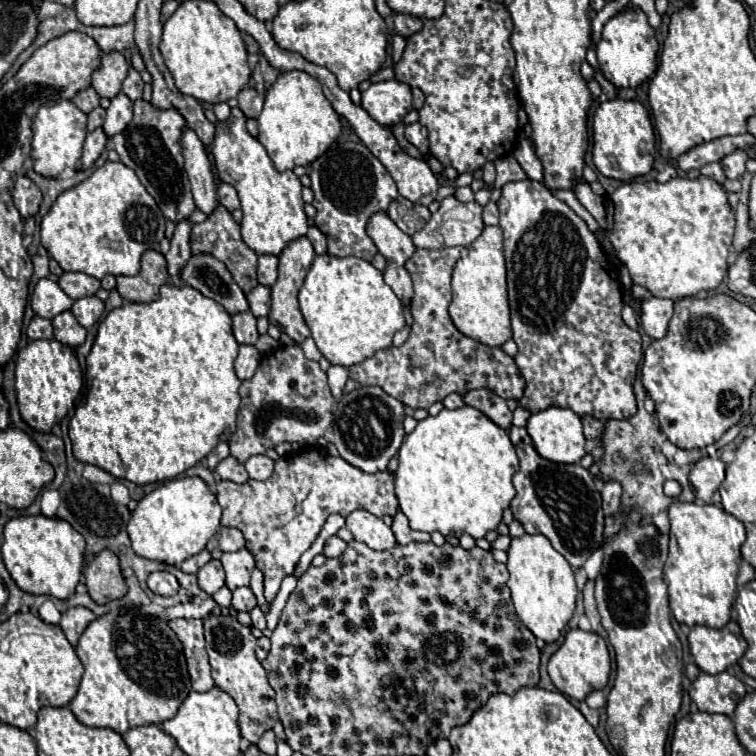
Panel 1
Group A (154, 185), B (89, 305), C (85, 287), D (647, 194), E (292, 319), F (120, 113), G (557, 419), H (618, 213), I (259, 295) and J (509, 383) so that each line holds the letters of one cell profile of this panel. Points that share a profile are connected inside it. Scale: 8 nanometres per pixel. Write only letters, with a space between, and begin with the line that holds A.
A
B
C
D H
E
F
G
I
J

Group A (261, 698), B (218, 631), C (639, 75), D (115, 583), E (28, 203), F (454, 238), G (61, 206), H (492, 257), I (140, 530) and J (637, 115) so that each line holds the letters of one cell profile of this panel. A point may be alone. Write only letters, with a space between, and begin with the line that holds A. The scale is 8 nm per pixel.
A B
C
D
E
F
G
H
I
J

